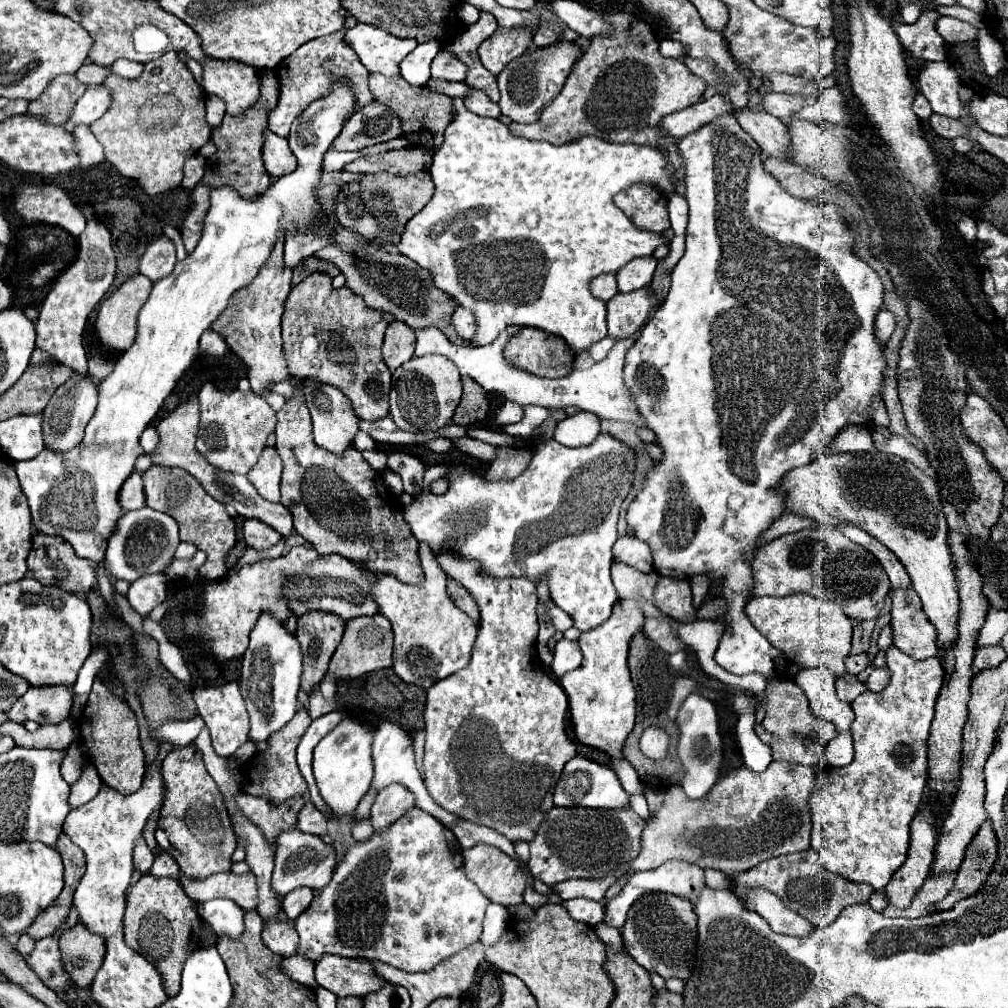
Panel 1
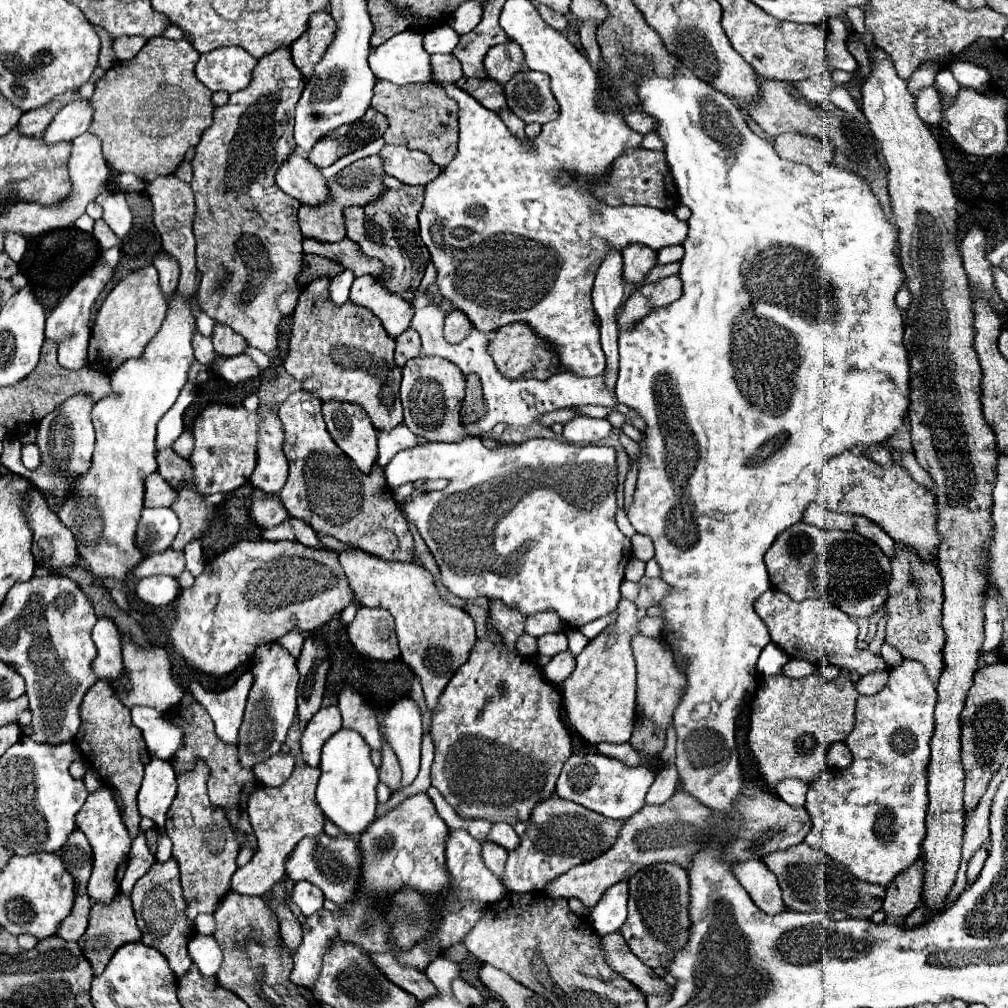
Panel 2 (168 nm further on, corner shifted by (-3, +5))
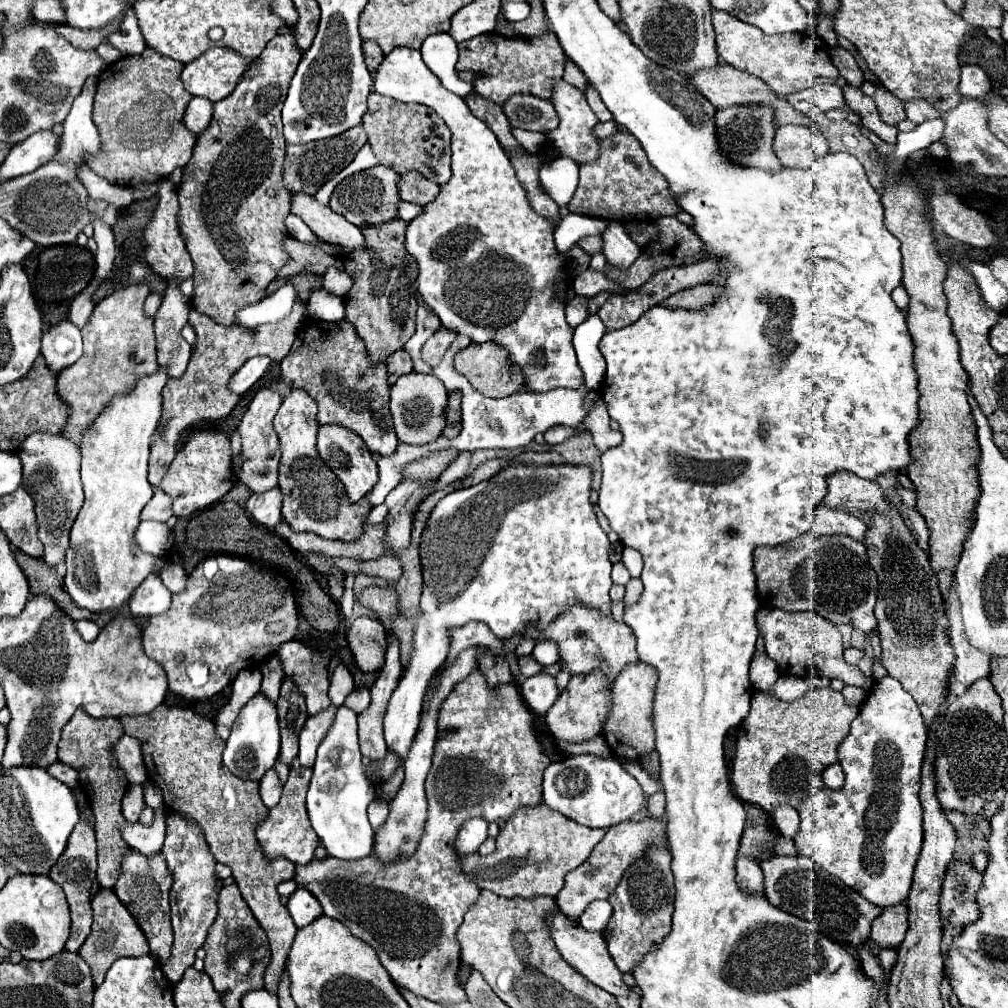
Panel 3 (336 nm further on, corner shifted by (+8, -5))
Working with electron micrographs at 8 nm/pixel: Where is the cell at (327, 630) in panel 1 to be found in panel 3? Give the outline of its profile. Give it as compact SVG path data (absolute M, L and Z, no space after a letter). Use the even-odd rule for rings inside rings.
M289 676L283 680L281 696L277 700L279 710L279 726L281 726L281 754L279 760L285 764L293 764L297 758L297 736L309 718L305 708L305 696L299 692L297 682Z

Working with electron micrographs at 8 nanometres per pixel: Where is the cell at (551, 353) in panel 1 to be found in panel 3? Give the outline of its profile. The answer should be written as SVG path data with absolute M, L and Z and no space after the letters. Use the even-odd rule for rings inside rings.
M485 342L485 344L469 344L465 350L461 350L455 356L455 368L467 378L471 380L473 388L479 390L481 394L489 396L489 398L503 398L503 396L511 396L515 392L519 392L525 386L525 376L521 372L519 366L515 366L509 360L509 354L503 346L495 344L495 342Z

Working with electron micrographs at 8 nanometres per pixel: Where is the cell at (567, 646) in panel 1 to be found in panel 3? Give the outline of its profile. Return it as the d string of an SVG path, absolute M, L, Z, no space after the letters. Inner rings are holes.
M539 672L521 684L521 696L535 714L545 714L557 700L559 688L551 674Z

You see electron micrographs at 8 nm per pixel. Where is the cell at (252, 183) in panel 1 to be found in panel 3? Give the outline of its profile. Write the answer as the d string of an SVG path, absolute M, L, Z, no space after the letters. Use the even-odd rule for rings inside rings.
M293 32L275 36L265 46L259 58L255 58L251 68L247 68L243 74L233 94L213 106L213 118L209 126L197 136L193 156L183 168L183 176L177 186L177 226L195 266L195 290L191 306L223 326L241 326L235 320L235 314L245 306L263 300L267 286L289 262L289 254L285 252L283 242L289 236L285 218L289 216L291 194L283 186L283 160L287 142L283 138L281 106L285 102L287 86L295 74L299 58L301 56L299 50L295 50Z

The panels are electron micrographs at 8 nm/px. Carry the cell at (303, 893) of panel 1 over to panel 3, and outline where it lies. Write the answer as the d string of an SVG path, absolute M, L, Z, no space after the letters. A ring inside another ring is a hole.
M297 888L291 896L289 896L289 902L287 902L287 910L295 922L295 926L301 930L305 928L307 924L311 924L317 916L323 914L321 910L321 904L317 902L317 898L305 890L305 888Z

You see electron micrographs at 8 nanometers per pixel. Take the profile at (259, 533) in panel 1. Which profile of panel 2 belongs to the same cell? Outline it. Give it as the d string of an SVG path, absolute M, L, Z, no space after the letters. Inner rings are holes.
M264 494L252 502L250 516L260 528L274 528L288 518L288 512L282 506L278 494Z

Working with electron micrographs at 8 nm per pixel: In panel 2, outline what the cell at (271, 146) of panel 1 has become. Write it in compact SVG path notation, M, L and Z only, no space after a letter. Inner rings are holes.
M294 152L282 164L282 168L276 174L276 182L280 190L284 190L288 196L296 198L300 204L306 206L320 206L324 202L330 202L332 198L320 170L314 168L298 152Z

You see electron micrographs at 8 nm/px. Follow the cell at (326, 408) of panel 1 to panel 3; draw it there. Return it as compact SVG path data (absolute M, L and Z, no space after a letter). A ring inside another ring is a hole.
M339 424L319 426L317 450L319 450L321 458L325 460L325 464L343 482L343 486L345 486L347 496L351 498L351 502L357 502L359 498L363 498L365 494L369 494L369 490L375 486L375 482L377 482L377 464L375 464L371 452L367 450L365 442L359 438L359 434L351 432L349 428L343 428Z

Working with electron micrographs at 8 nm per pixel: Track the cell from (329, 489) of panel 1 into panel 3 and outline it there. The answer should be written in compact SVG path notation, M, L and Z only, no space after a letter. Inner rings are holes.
M291 390L275 420L273 428L281 444L281 464L279 464L279 490L283 494L283 520L293 532L313 532L327 540L355 542L367 522L371 504L367 496L359 502L347 498L345 486L339 478L325 466L317 452L317 404L305 390Z

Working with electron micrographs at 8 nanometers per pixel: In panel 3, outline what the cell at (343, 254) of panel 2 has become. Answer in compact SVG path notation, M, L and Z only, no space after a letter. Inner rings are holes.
M287 238L285 250L289 252L291 260L287 262L287 266L283 266L283 270L279 272L279 278L293 276L293 274L299 274L299 272L323 274L323 272L327 272L327 268L343 268L341 258L329 256L329 254L317 250L315 246L299 242L295 238Z

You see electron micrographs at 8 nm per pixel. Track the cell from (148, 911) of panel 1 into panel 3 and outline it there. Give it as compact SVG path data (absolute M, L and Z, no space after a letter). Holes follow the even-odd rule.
M129 850L123 858L123 872L115 884L115 894L119 900L127 906L139 928L143 930L149 952L153 958L157 958L161 964L165 964L171 956L173 946L173 930L169 920L169 890L171 890L171 874L167 870L167 864L161 854L155 854L155 858L143 858L137 850Z

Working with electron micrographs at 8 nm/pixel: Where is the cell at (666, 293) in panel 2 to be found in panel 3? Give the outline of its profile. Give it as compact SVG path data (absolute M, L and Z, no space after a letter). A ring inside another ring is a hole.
M699 284L699 286L687 288L687 290L679 290L679 292L671 294L671 296L665 298L663 302L659 302L659 306L693 310L693 308L705 306L707 302L713 302L719 292L721 292L721 288L715 288L715 286L711 286L711 284L703 284L703 286Z

